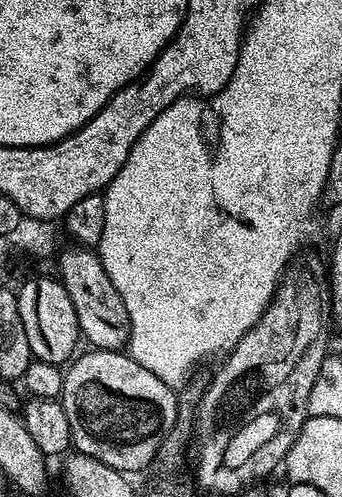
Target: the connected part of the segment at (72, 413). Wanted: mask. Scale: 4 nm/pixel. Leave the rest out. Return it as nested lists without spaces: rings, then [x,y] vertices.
[[[94,348],[88,352],[82,352],[64,370],[65,382],[59,398],[63,411],[67,411],[67,419],[71,419],[72,448],[92,459],[99,459],[117,472],[134,475],[158,460],[161,445],[177,421],[179,397],[173,394],[176,393],[174,386],[163,383],[159,375],[151,375],[151,371],[135,363],[128,352]]]

